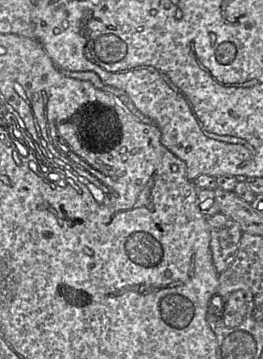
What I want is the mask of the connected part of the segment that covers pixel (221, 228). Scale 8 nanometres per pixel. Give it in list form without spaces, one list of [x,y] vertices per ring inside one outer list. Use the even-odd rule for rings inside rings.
[[[221,212],[206,218],[213,264],[218,274],[221,274],[235,260],[243,232],[238,223]]]

